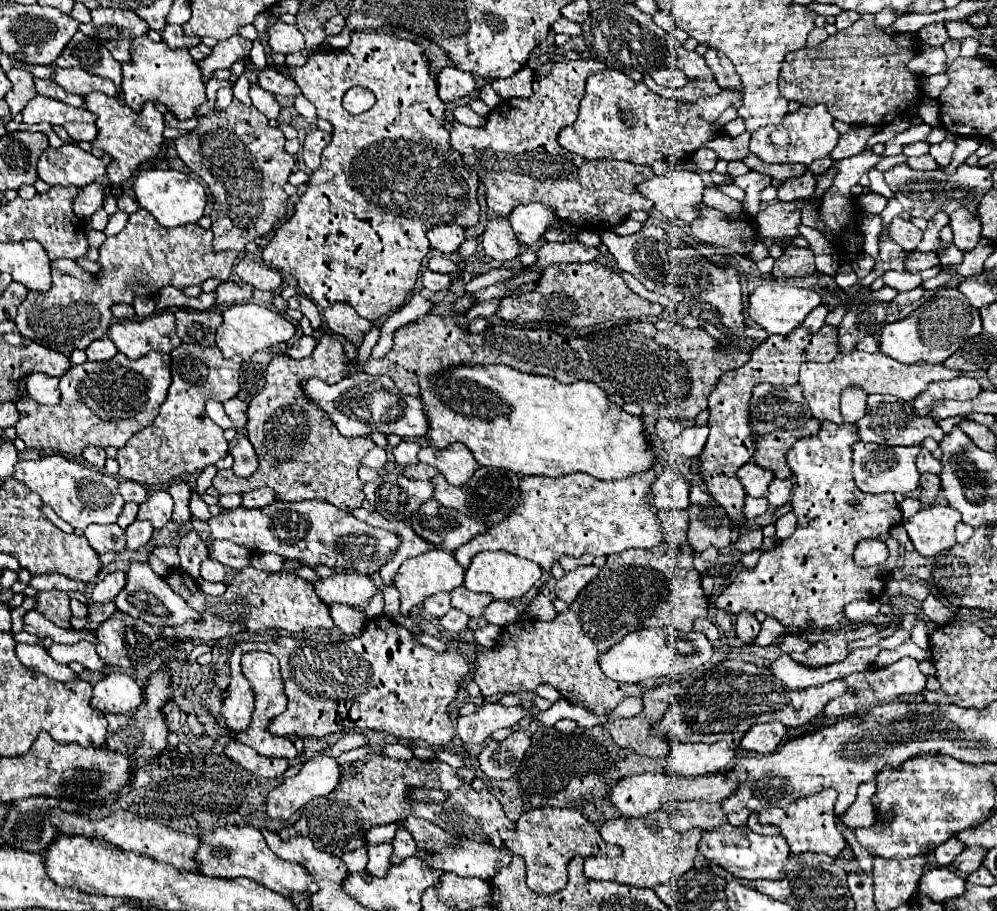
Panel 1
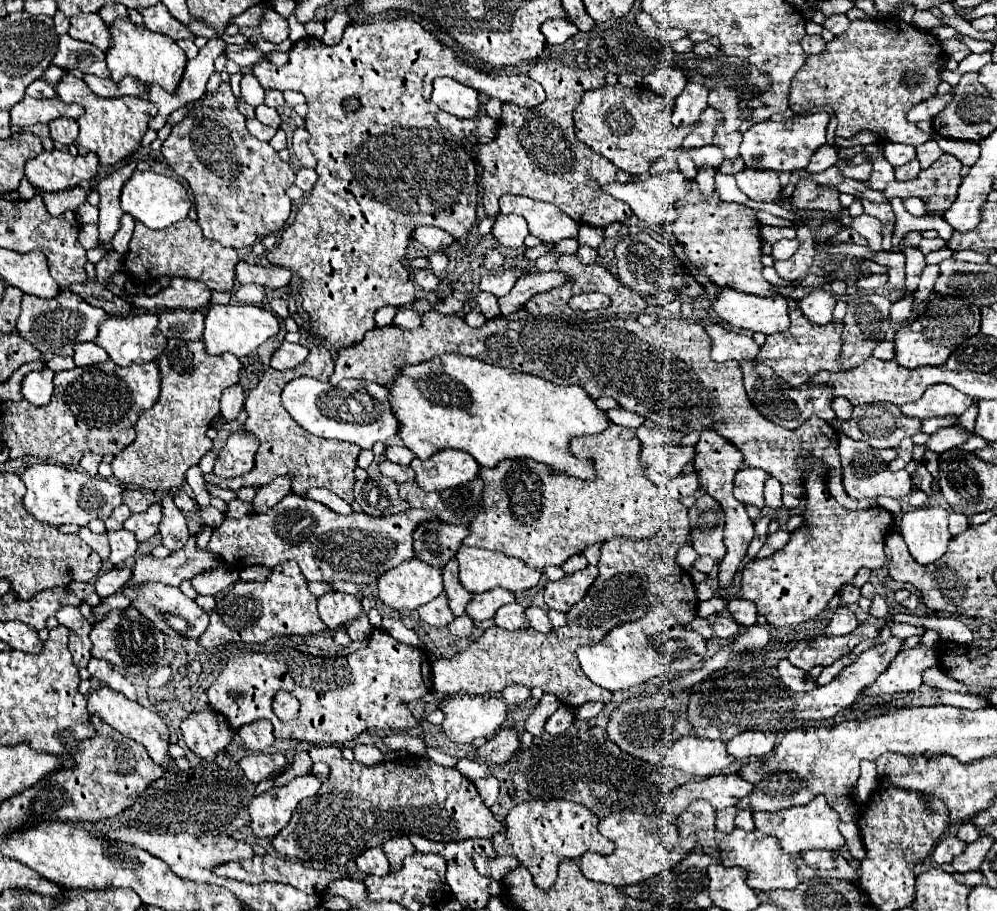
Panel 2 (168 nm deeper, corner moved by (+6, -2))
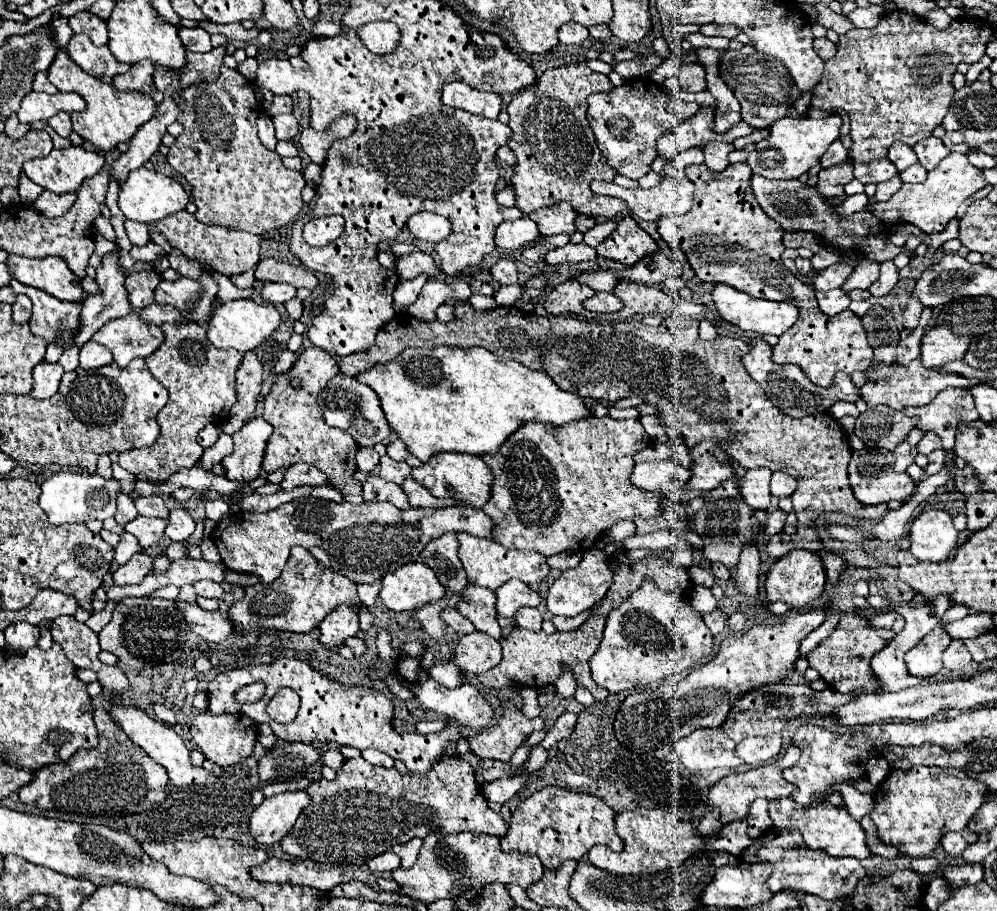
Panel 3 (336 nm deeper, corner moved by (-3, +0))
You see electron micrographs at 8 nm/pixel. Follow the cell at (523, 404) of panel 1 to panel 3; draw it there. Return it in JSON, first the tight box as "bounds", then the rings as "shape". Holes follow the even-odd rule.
{"bounds":[357,348,593,462],"shape":[[[407,348],[393,362],[375,366],[357,376],[359,382],[371,386],[381,400],[381,408],[391,424],[391,430],[403,438],[407,448],[427,462],[437,452],[465,452],[465,454],[497,454],[503,442],[527,422],[545,422],[549,426],[563,426],[573,420],[593,418],[591,408],[577,394],[557,388],[557,384],[543,372],[531,370],[515,360],[497,358],[483,348]]]}

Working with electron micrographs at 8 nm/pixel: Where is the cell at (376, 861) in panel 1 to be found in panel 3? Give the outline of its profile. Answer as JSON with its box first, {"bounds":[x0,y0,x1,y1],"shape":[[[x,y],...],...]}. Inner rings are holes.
{"bounds":[369,850,399,874],"shape":[[[387,850],[387,852],[383,852],[383,854],[379,854],[379,856],[375,856],[375,858],[371,858],[369,860],[369,870],[373,872],[373,874],[389,874],[389,872],[393,872],[395,868],[399,868],[399,856],[395,854],[395,852],[391,852],[391,850]]]}

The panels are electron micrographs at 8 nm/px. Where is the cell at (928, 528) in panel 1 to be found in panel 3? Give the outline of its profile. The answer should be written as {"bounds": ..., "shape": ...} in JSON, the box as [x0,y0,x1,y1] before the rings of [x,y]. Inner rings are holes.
{"bounds":[909,508,959,562],"shape":[[[927,508],[911,522],[911,548],[909,552],[917,560],[943,562],[957,546],[959,530],[953,526],[951,516],[945,510]]]}

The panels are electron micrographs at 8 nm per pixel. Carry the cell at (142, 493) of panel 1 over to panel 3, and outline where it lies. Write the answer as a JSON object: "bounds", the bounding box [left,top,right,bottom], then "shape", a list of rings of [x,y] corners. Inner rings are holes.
{"bounds":[135,496,169,518],"shape":[[[139,496],[135,500],[135,506],[141,516],[159,516],[159,518],[169,516],[169,510],[165,508],[163,498],[159,498],[159,496]]]}

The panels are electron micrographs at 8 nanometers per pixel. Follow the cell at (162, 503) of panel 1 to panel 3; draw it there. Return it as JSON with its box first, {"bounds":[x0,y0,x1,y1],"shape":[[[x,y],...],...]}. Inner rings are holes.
{"bounds":[125,516,167,548],"shape":[[[137,516],[135,520],[131,520],[125,530],[135,534],[141,548],[149,548],[153,544],[157,544],[165,532],[165,526],[167,526],[167,520],[163,518],[143,518],[143,516]]]}

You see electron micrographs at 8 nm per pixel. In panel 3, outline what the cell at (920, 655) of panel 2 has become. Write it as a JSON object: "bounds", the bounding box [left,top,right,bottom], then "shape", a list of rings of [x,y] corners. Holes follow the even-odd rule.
{"bounds":[905,626,951,678],"shape":[[[937,626],[935,630],[931,630],[915,648],[911,648],[905,654],[905,664],[909,674],[919,678],[935,676],[943,668],[941,654],[949,646],[949,642],[951,638],[943,626]]]}

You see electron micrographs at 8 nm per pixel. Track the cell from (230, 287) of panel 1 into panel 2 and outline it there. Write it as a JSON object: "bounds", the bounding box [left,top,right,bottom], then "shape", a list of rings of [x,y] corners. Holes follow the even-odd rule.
{"bounds":[234,284,268,304],"shape":[[[248,284],[248,286],[240,286],[234,296],[242,304],[262,304],[268,294],[266,294],[266,288],[258,284]]]}

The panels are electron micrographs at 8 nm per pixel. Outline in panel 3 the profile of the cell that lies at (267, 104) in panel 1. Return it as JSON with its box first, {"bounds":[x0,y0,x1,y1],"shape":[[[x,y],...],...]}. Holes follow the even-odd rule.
{"bounds":[273,114,297,140],"shape":[[[293,114],[273,116],[273,126],[277,132],[277,140],[293,140],[293,136],[297,134],[297,120]]]}

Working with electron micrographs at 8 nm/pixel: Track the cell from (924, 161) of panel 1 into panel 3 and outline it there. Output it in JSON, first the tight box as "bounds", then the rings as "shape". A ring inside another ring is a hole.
{"bounds":[901,162,927,182],"shape":[[[919,162],[901,172],[901,180],[903,182],[923,182],[925,178],[927,178],[927,170]]]}

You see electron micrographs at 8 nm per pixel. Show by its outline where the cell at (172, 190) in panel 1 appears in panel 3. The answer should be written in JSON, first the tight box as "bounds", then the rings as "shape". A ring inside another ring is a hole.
{"bounds":[119,168,189,224],"shape":[[[139,168],[131,172],[131,176],[127,176],[127,182],[121,184],[121,192],[119,192],[119,208],[123,210],[123,214],[129,220],[145,222],[145,224],[177,214],[185,210],[187,204],[189,204],[189,196],[175,178],[147,168]]]}

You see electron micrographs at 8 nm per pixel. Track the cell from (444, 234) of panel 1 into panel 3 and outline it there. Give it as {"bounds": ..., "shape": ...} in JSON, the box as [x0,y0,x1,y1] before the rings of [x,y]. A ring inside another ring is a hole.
{"bounds":[407,212,453,242],"shape":[[[419,212],[413,214],[407,222],[407,228],[411,230],[411,234],[417,240],[427,240],[427,242],[441,242],[445,240],[453,230],[451,230],[451,222],[439,214],[431,214],[431,212]]]}

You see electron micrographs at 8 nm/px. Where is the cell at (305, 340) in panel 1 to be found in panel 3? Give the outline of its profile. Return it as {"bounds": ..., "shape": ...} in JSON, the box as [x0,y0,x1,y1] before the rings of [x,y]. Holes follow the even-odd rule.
{"bounds":[273,350,299,374],"shape":[[[283,350],[283,354],[279,356],[279,360],[277,360],[277,364],[275,364],[273,372],[275,372],[275,374],[287,372],[289,368],[293,368],[293,364],[297,362],[297,358],[299,358],[299,354],[297,354],[297,352],[291,352],[291,350]]]}

